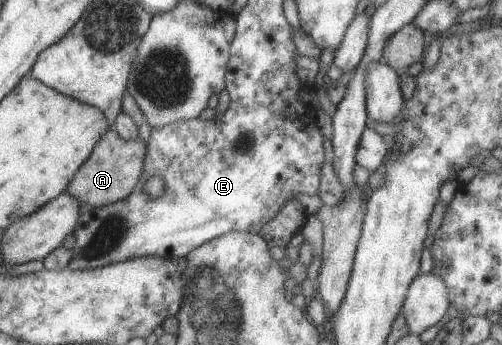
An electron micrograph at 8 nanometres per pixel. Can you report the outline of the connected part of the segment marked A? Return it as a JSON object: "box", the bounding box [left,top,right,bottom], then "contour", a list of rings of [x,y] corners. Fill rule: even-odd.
{"box":[68,126,149,208],"contour":[[[110,126],[110,130],[102,137],[102,140],[93,150],[91,157],[70,181],[68,191],[77,197],[82,208],[98,208],[109,205],[125,198],[134,192],[145,172],[145,158],[149,146],[139,138],[127,141],[120,136],[120,133]]]}

